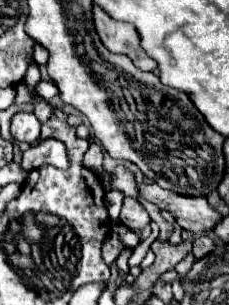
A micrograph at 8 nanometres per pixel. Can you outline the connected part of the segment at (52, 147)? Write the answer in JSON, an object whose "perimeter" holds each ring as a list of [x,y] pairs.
{"perimeter":[[[45,138],[39,144],[31,146],[29,150],[23,152],[23,162],[21,166],[25,170],[35,170],[41,166],[55,166],[63,172],[67,172],[71,168],[71,160],[67,154],[67,148],[61,140],[57,138]]]}

